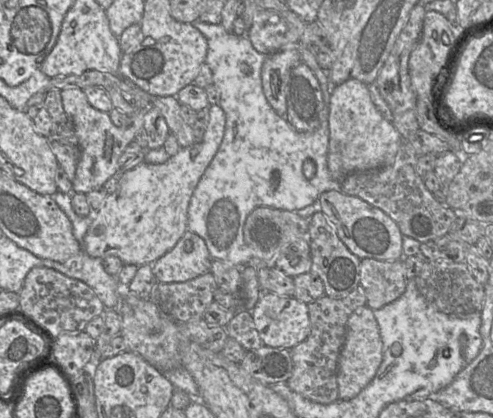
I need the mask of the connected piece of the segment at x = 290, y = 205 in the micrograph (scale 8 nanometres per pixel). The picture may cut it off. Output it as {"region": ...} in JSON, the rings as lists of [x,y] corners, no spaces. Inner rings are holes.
{"region":[[[196,20],[191,23],[205,37],[208,50],[205,64],[213,75],[213,85],[220,95],[219,106],[226,115],[226,125],[220,147],[198,182],[188,208],[188,230],[202,237],[212,260],[221,260],[233,266],[254,262],[251,249],[246,245],[243,226],[247,216],[257,207],[295,212],[312,205],[328,190],[339,190],[339,182],[333,179],[328,168],[329,107],[325,105],[320,113],[320,125],[312,132],[298,132],[284,117],[279,116],[268,103],[261,80],[261,70],[266,55],[254,49],[246,35],[236,36],[221,24],[210,24]],[[312,160],[316,173],[307,179],[302,171],[303,163]]]}

